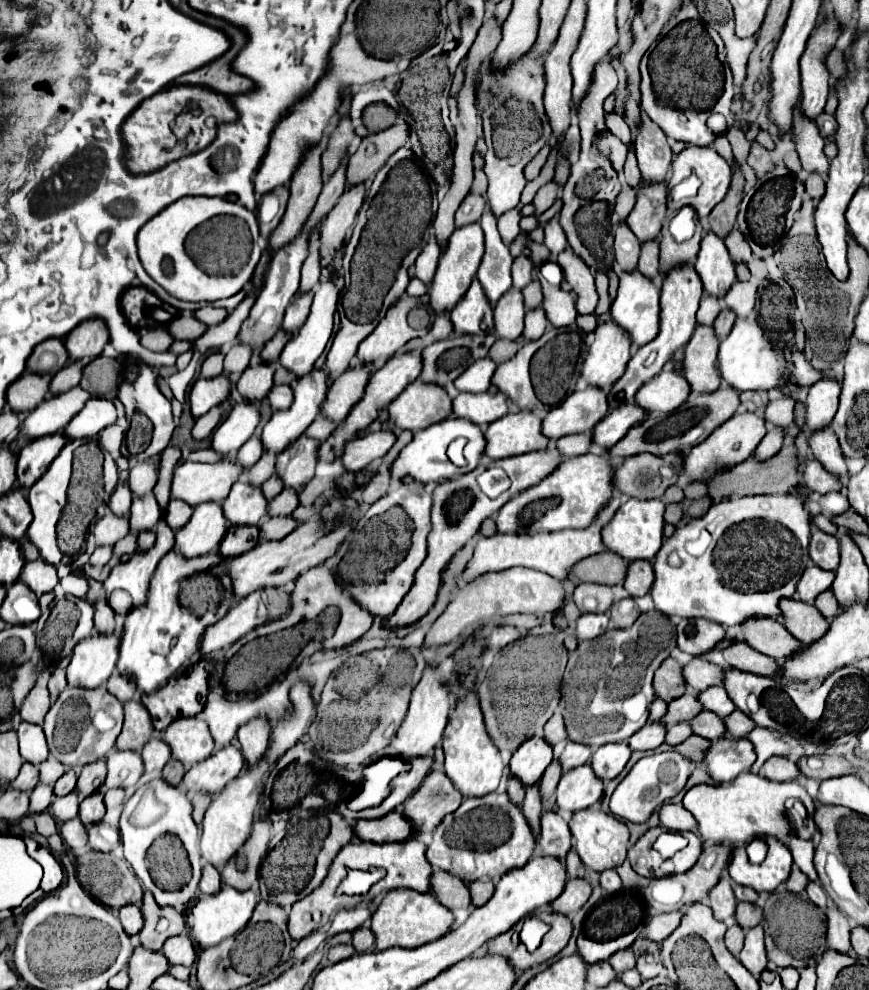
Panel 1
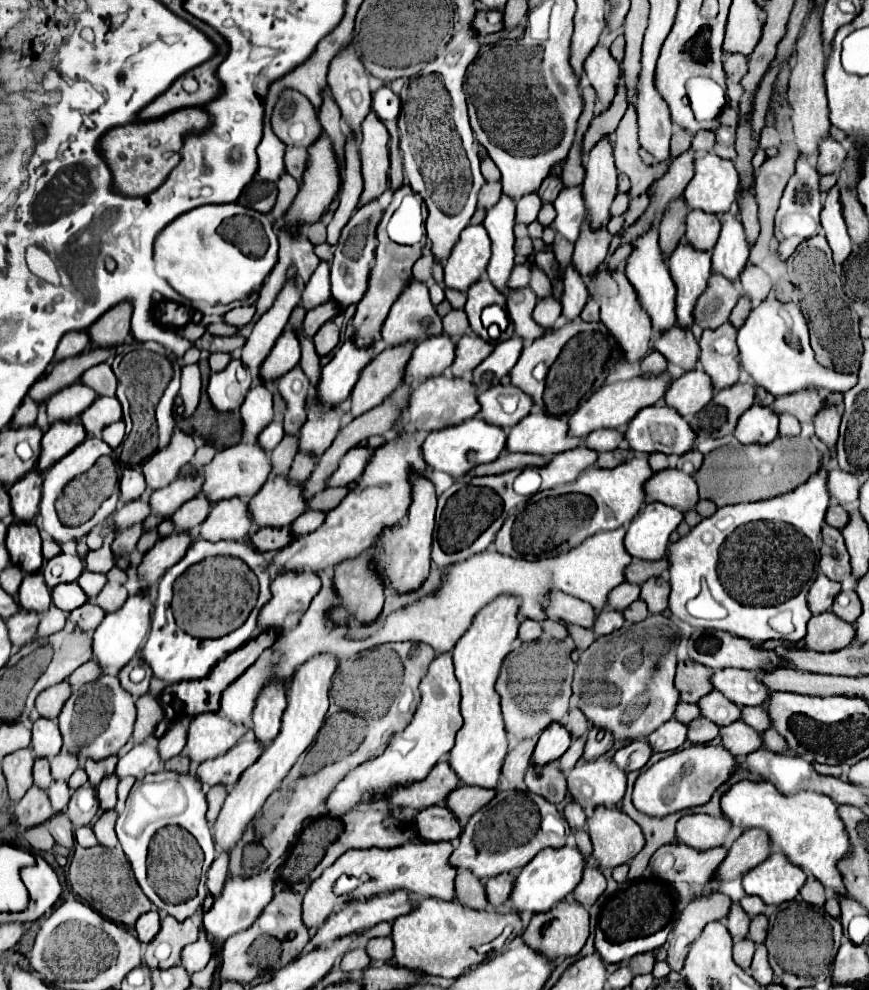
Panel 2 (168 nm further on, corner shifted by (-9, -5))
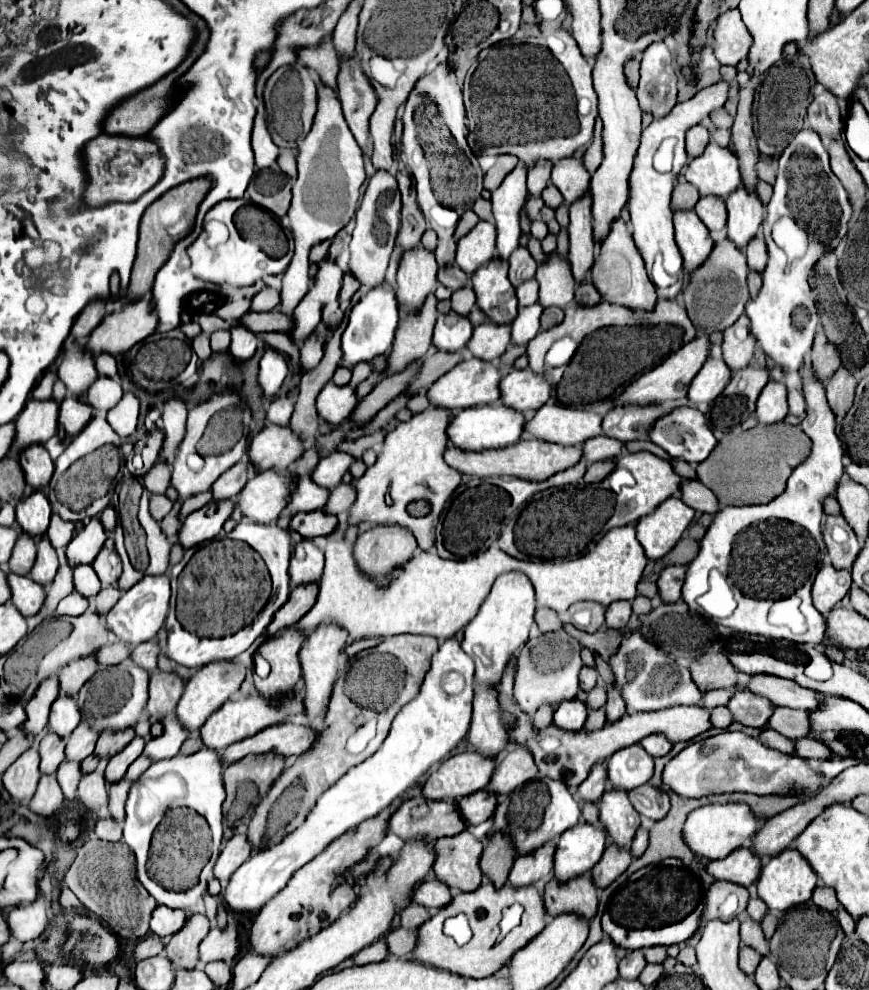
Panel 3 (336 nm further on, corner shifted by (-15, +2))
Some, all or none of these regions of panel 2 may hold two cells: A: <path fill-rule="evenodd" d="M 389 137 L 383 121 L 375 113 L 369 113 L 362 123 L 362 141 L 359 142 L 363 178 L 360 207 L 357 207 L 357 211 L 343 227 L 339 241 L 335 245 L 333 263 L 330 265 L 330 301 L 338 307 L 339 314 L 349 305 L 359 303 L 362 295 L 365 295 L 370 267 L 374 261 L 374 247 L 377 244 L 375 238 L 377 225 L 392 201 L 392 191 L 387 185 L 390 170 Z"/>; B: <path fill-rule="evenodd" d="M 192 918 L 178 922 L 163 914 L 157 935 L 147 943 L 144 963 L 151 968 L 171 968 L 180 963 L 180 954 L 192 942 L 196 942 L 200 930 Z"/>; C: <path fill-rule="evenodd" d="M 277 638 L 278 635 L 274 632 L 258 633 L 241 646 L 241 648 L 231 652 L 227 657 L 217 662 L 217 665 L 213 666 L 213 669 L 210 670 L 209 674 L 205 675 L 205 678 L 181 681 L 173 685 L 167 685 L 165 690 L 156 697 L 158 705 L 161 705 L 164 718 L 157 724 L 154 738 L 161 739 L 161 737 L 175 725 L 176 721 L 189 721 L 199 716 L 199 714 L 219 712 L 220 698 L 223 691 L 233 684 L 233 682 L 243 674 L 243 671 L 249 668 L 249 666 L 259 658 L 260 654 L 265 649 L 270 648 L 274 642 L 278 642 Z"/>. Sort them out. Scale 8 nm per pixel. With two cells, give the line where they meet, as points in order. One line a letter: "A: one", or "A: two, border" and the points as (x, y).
A: two, border (388, 189), (378, 197), (360, 206)
B: one
C: one

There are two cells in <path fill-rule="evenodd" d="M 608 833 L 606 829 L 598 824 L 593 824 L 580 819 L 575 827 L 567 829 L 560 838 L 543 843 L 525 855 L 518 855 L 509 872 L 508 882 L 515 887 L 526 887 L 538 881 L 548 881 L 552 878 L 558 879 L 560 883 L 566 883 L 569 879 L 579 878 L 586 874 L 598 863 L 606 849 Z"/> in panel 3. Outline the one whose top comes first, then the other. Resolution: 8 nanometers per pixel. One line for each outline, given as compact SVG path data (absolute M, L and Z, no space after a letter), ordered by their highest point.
M580 819L557 839L553 876L560 883L579 878L598 863L606 849L608 833L598 824Z
M552 840L525 855L518 855L509 872L508 882L515 887L526 887L552 879L556 848L557 840Z

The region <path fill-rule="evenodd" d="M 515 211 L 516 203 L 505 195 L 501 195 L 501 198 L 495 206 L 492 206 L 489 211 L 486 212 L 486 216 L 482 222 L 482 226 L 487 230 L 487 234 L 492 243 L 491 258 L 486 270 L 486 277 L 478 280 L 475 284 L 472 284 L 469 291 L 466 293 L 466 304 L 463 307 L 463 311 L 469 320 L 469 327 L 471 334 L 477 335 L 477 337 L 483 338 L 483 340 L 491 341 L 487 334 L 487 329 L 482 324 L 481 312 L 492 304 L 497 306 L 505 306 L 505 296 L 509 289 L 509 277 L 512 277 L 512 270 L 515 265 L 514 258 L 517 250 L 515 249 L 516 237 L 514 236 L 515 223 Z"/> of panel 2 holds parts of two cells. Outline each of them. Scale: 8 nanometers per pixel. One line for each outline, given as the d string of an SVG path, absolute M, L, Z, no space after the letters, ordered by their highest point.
M505 195L495 206L486 212L482 226L492 243L491 258L486 270L486 278L493 283L494 289L506 295L510 292L509 277L515 265L516 237L514 236L516 203Z
M486 277L472 284L466 293L465 307L462 308L469 320L471 334L477 335L477 337L481 337L486 341L492 340L482 324L481 312L492 304L505 306L505 296L500 290L494 289L493 283Z

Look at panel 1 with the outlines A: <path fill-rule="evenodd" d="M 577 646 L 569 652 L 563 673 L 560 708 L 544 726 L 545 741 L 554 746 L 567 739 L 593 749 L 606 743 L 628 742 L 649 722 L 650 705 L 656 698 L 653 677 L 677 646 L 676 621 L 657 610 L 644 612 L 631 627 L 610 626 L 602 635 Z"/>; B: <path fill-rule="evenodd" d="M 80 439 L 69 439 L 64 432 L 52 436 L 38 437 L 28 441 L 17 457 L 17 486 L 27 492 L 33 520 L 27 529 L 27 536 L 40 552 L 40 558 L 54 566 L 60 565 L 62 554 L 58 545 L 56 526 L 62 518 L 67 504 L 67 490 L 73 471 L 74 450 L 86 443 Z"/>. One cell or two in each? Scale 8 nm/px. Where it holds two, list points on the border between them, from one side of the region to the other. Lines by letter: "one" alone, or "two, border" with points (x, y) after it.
A: two, border (558, 710), (563, 717), (567, 738)
B: two, border (69, 439), (44, 472), (26, 491)

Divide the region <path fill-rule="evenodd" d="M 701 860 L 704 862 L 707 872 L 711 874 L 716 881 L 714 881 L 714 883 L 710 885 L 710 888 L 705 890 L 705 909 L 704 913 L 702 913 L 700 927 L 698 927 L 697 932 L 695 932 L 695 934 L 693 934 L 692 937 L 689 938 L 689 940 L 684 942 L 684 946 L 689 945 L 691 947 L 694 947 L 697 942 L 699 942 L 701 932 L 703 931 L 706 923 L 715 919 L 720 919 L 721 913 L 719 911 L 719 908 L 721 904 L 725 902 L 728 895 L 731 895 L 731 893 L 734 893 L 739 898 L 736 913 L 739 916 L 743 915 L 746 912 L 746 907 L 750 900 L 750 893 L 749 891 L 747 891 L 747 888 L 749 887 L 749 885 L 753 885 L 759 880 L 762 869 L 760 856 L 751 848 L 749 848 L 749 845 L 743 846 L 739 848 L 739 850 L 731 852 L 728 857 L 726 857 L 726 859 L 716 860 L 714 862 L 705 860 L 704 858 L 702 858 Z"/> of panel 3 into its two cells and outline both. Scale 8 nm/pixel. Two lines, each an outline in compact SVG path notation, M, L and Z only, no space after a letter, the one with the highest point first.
M749 845L731 852L726 859L716 860L714 862L705 860L704 858L701 860L704 862L707 872L711 874L715 880L732 881L746 888L759 880L762 869L760 856L749 848Z
M716 880L710 888L705 890L705 900L704 900L704 913L702 913L700 927L698 927L697 932L692 935L689 940L684 942L684 946L691 946L694 947L701 937L701 932L704 929L704 926L707 922L720 919L721 913L719 908L722 903L725 902L728 895L731 893L737 895L739 898L738 900L738 907L737 907L737 914L739 916L743 915L746 912L747 904L750 900L750 893L747 891L746 887L743 885L738 885L732 881L724 881L724 880Z

